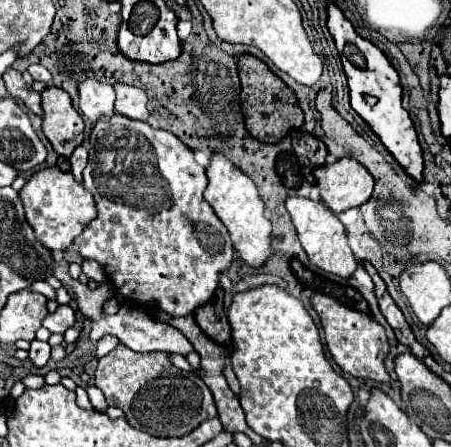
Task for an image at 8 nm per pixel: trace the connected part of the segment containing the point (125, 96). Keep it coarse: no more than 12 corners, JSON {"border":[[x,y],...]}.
{"border":[[117,82],[115,110],[133,120],[149,118],[147,94]]}

